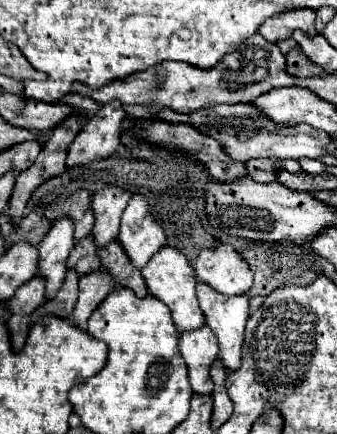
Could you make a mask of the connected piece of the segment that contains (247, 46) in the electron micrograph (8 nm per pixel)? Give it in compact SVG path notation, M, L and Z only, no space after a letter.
M255 34L247 38L247 42L241 42L235 52L225 54L211 70L199 70L187 62L163 62L163 66L157 66L155 70L143 70L131 74L131 78L123 78L123 82L111 82L111 100L143 106L161 104L175 112L189 114L191 110L211 104L251 102L259 94L281 86L295 86L295 82L297 78L287 74L287 62L279 48L267 42L261 34Z

